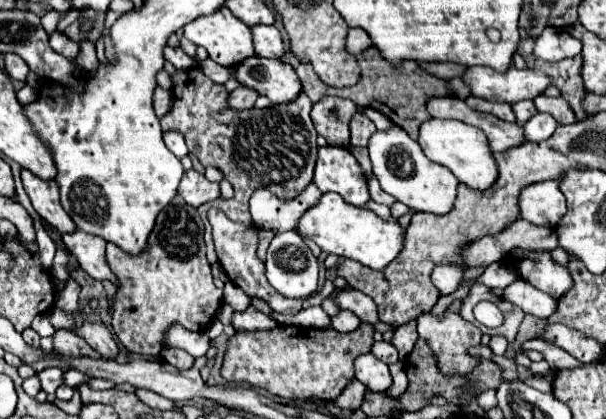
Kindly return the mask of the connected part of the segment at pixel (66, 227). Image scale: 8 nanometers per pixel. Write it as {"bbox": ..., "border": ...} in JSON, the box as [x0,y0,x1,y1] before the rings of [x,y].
{"bbox":[20,169,76,233],"border":[[[20,169],[20,179],[24,185],[24,191],[28,193],[36,213],[48,221],[52,227],[56,227],[60,233],[72,233],[76,229],[74,221],[70,215],[62,209],[60,205],[60,195],[58,195],[58,185],[56,181],[44,181],[36,177],[28,169]]]}

